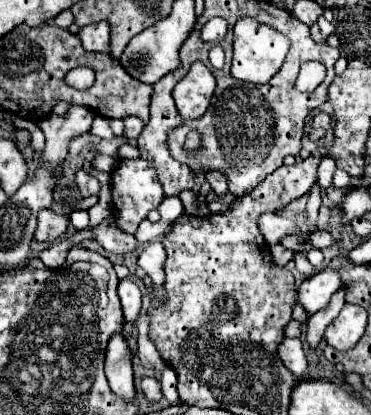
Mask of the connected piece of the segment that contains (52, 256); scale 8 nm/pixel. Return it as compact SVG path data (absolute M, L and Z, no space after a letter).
M75 233L73 237L63 239L63 241L57 241L57 243L53 243L49 249L41 251L41 253L39 253L39 259L45 263L45 267L57 269L57 267L63 265L63 261L65 261L69 249L75 247L75 245L79 245L81 241L83 241L83 237L79 237L79 233Z

